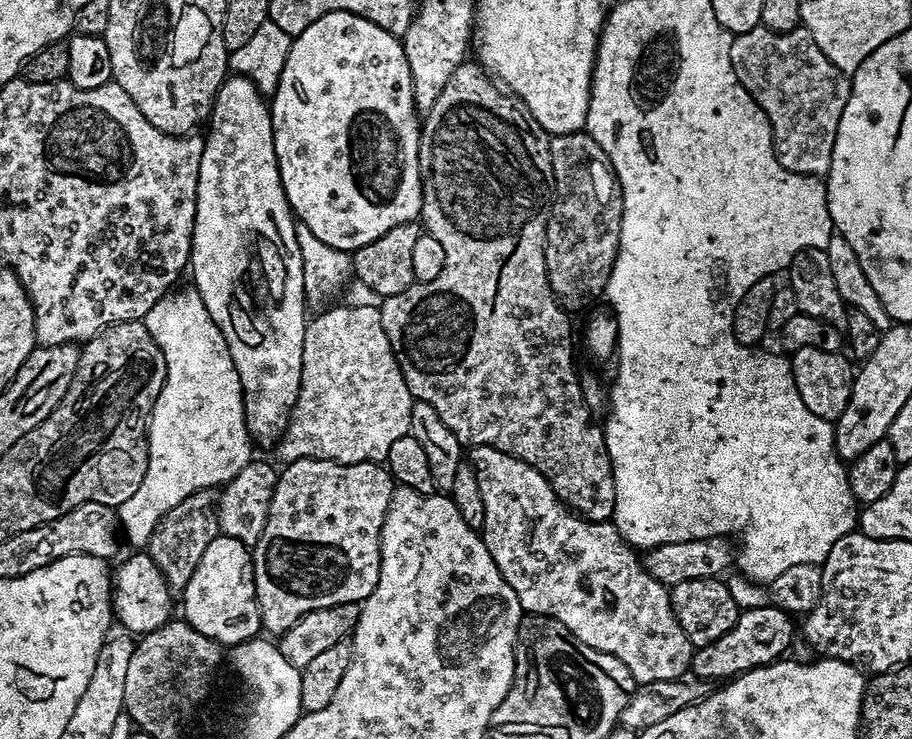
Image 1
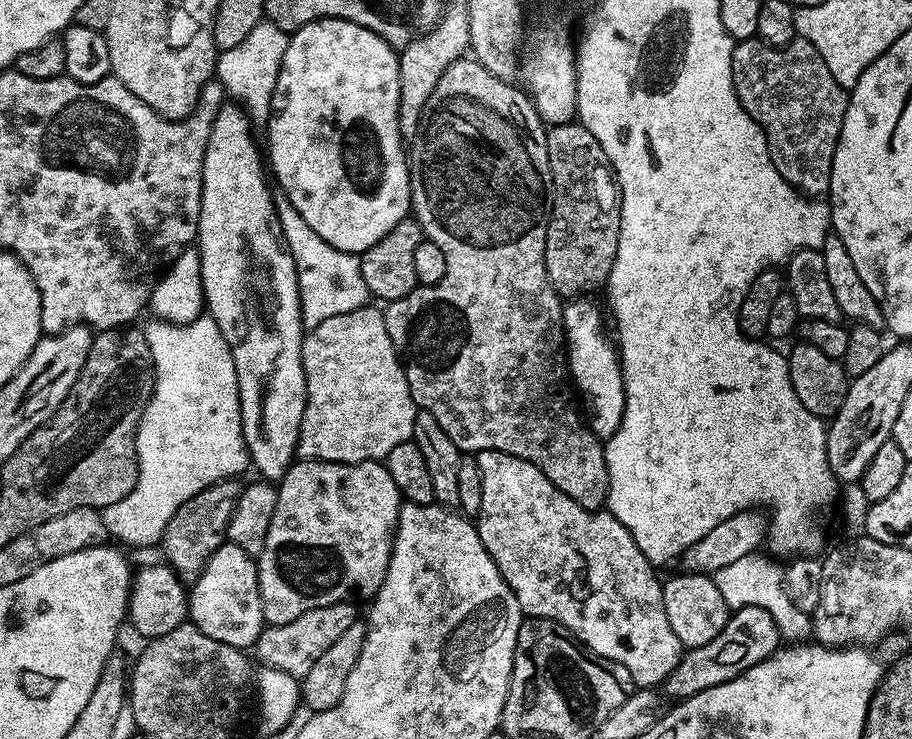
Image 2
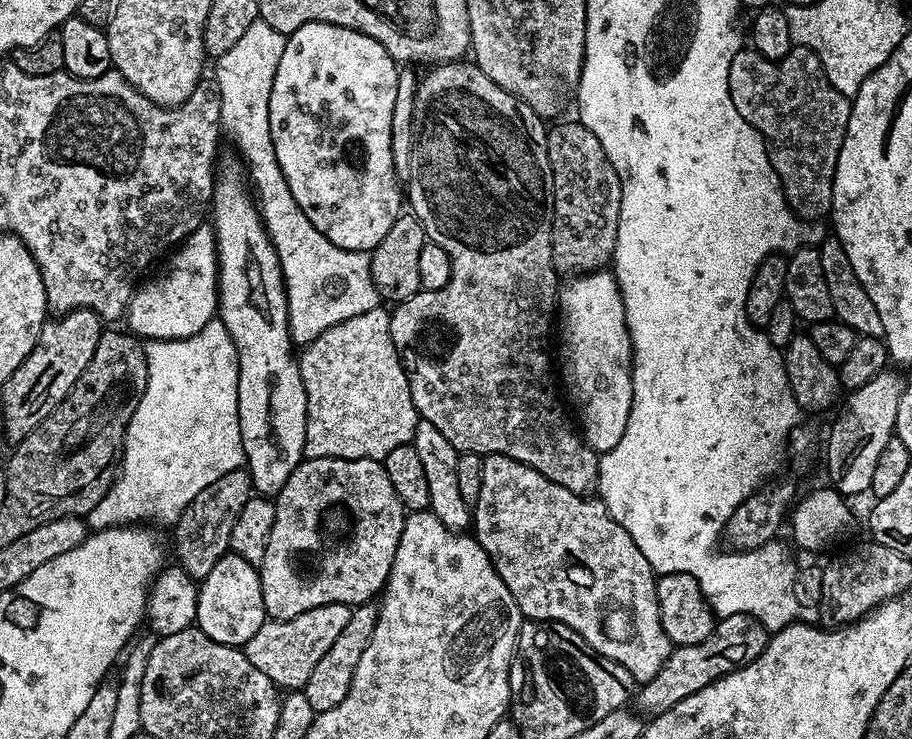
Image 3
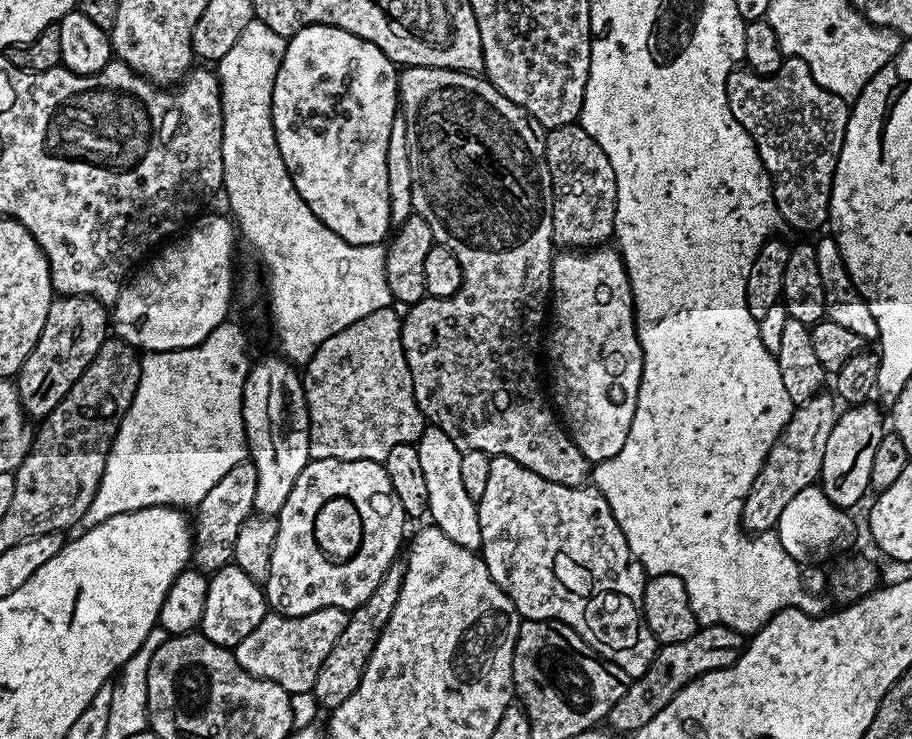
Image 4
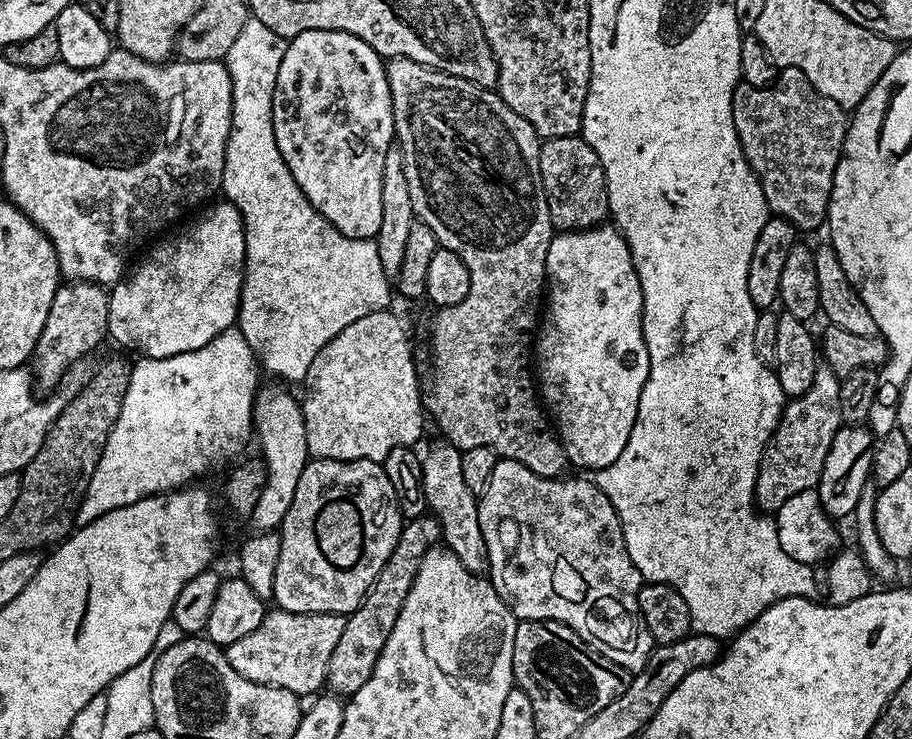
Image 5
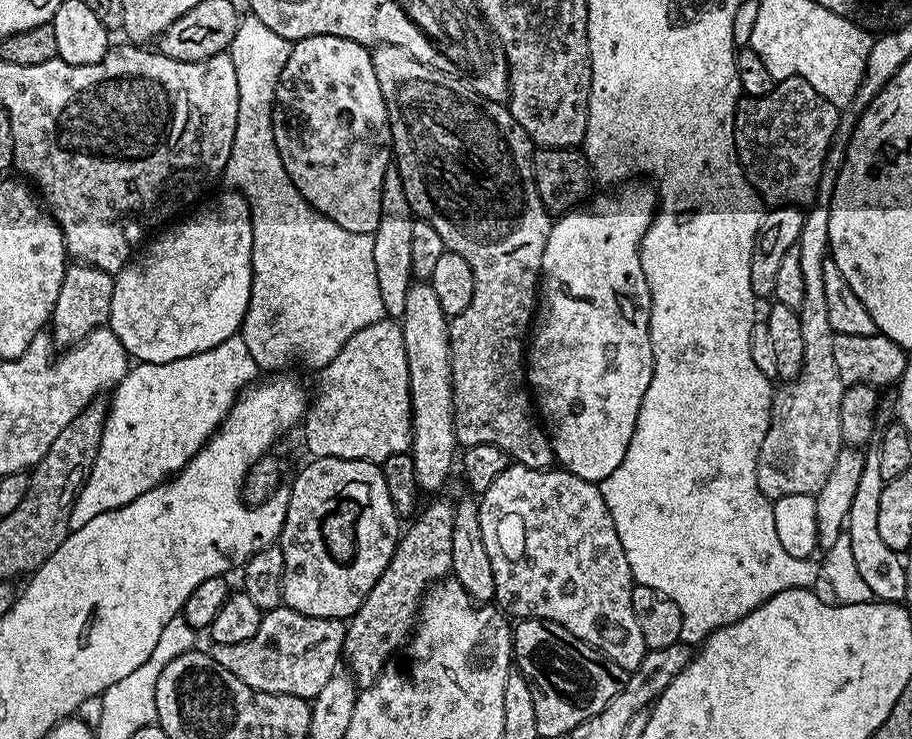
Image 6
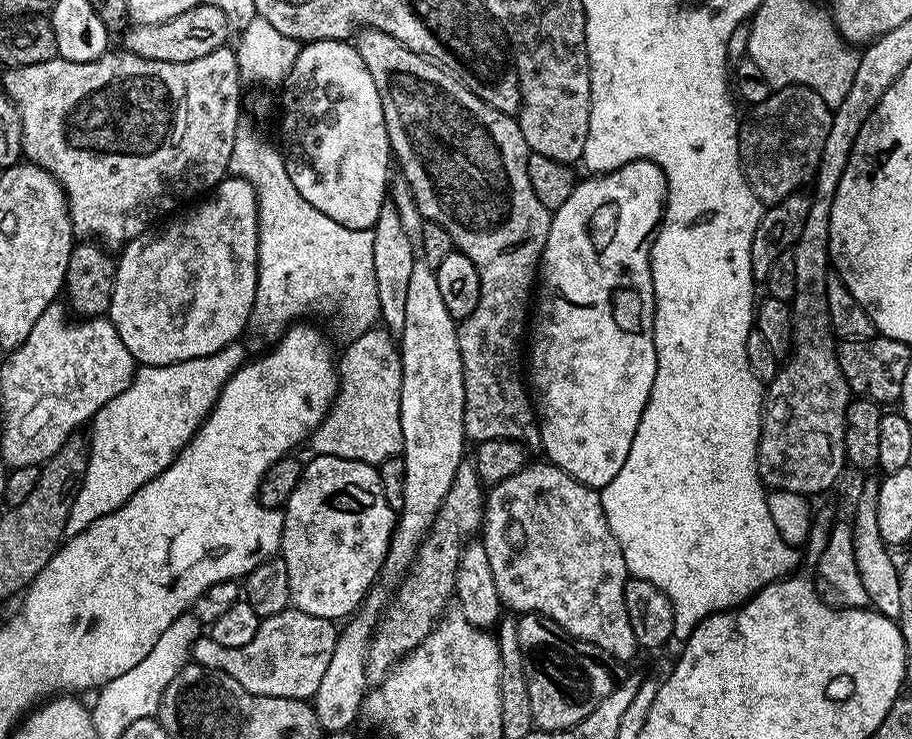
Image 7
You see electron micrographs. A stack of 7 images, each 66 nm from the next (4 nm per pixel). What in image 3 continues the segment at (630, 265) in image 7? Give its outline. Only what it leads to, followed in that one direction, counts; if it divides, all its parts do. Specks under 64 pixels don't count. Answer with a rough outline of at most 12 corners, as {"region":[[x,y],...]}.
{"region":[[611,271],[558,292],[558,376],[596,453],[630,418],[632,339]]}

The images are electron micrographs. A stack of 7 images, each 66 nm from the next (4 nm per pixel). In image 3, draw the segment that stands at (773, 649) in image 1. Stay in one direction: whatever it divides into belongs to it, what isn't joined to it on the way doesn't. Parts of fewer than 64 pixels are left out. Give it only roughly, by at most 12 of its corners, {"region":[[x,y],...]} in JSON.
{"region":[[753,616],[717,619],[710,638],[673,647],[639,685],[648,718],[754,662],[768,629]]}

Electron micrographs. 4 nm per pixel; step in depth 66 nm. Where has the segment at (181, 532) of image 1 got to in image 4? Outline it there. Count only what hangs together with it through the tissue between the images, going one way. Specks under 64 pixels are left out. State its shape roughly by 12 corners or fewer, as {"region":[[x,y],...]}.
{"region":[[251,459],[222,474],[191,521],[191,563],[205,574],[233,563],[254,512]]}

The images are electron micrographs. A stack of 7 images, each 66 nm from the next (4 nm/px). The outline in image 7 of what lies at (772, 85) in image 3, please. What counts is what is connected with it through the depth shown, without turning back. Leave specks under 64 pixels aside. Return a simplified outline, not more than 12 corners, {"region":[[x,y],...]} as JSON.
{"region":[[801,84],[751,105],[740,165],[771,206],[813,183],[833,109]]}

